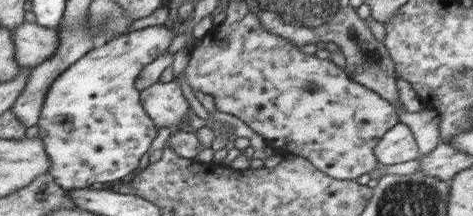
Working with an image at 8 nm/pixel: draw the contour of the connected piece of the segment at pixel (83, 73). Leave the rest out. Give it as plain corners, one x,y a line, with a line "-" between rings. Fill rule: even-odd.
178,23
172,28
155,25
120,34
83,55
52,83
41,108
38,138
52,165
49,172
62,189
86,188
93,183
120,179
139,167
140,159
151,152
152,142
158,136
156,129
160,127
141,107
140,91
135,87
135,80
143,67
167,53
171,41
178,35
177,26

